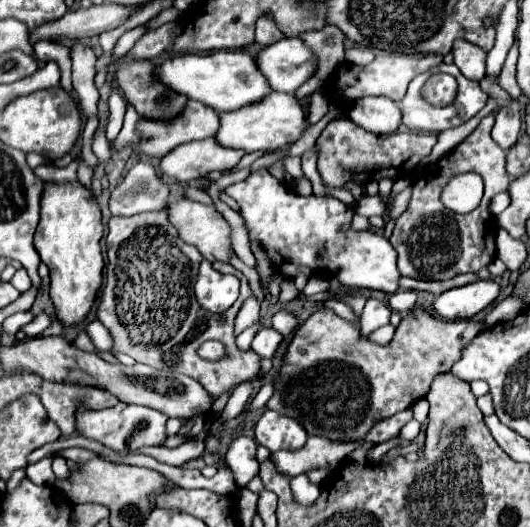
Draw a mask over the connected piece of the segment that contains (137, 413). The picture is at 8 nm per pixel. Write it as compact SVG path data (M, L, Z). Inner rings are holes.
M119 402L117 406L107 408L107 410L79 408L79 412L75 416L77 416L75 426L77 426L79 436L97 440L103 446L107 446L107 448L111 448L115 452L121 452L123 456L127 452L135 452L135 450L139 450L143 446L161 446L167 440L167 430L165 430L167 416L157 412L157 410L151 410L147 406L121 404Z

